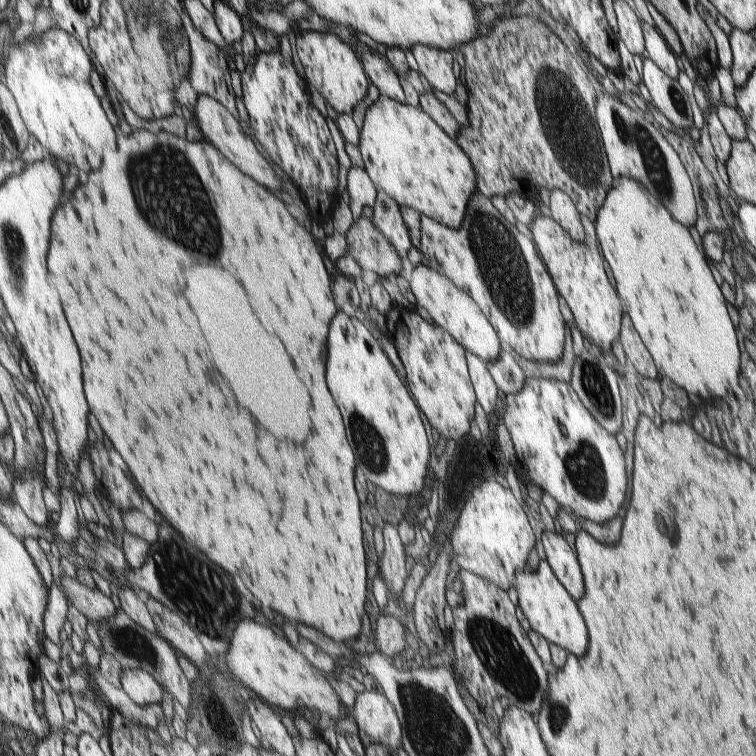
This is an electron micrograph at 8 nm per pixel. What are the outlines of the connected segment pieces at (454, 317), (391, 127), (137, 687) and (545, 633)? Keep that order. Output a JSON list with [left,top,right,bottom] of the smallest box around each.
[[410,265,502,363],[357,95,478,229],[122,668,168,707],[514,559,588,656]]

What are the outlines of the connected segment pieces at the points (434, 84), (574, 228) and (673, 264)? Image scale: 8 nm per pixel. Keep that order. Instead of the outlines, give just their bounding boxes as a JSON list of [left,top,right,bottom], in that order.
[[411,44,457,96],[550,189,585,242],[595,177,744,400]]

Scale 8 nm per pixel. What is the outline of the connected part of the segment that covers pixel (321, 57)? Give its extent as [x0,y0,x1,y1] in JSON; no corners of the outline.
[293,32,368,114]

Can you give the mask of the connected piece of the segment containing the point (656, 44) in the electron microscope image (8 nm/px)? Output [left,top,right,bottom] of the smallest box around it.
[641,22,680,79]

